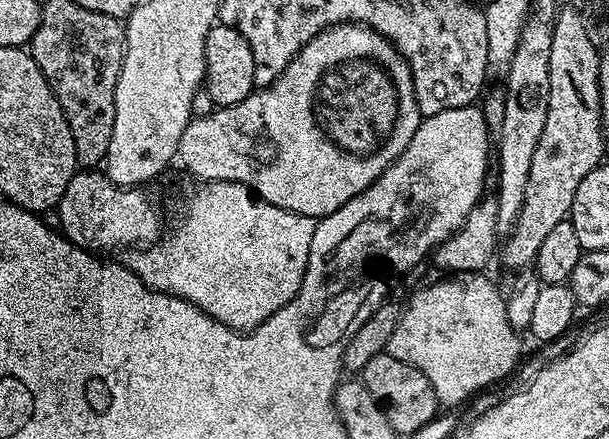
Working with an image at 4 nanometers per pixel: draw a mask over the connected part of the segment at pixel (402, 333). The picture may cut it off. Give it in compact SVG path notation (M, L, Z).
M483 271L447 275L444 281L435 281L417 290L411 302L402 306L397 327L393 327L393 339L389 339L386 352L393 355L393 359L401 359L401 363L417 367L417 371L429 379L440 406L462 406L480 391L510 378L520 364L520 334L509 323L504 294L495 290L487 275Z

